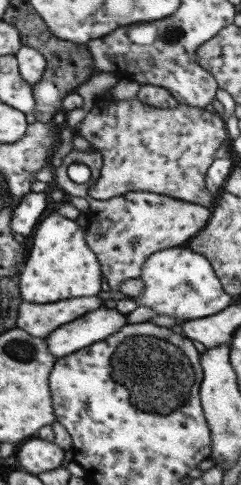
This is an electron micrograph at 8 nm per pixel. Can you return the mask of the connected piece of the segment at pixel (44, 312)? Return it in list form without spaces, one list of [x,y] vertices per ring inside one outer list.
[[[75,297],[59,303],[49,305],[35,305],[35,303],[20,303],[16,327],[28,334],[44,339],[60,325],[65,325],[87,313],[101,307],[103,299],[99,297]]]

